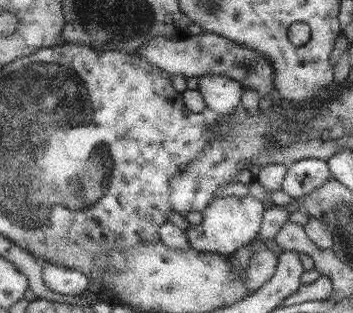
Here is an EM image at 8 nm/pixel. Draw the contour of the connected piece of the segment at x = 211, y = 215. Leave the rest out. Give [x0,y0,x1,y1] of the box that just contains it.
[187,195,268,256]

